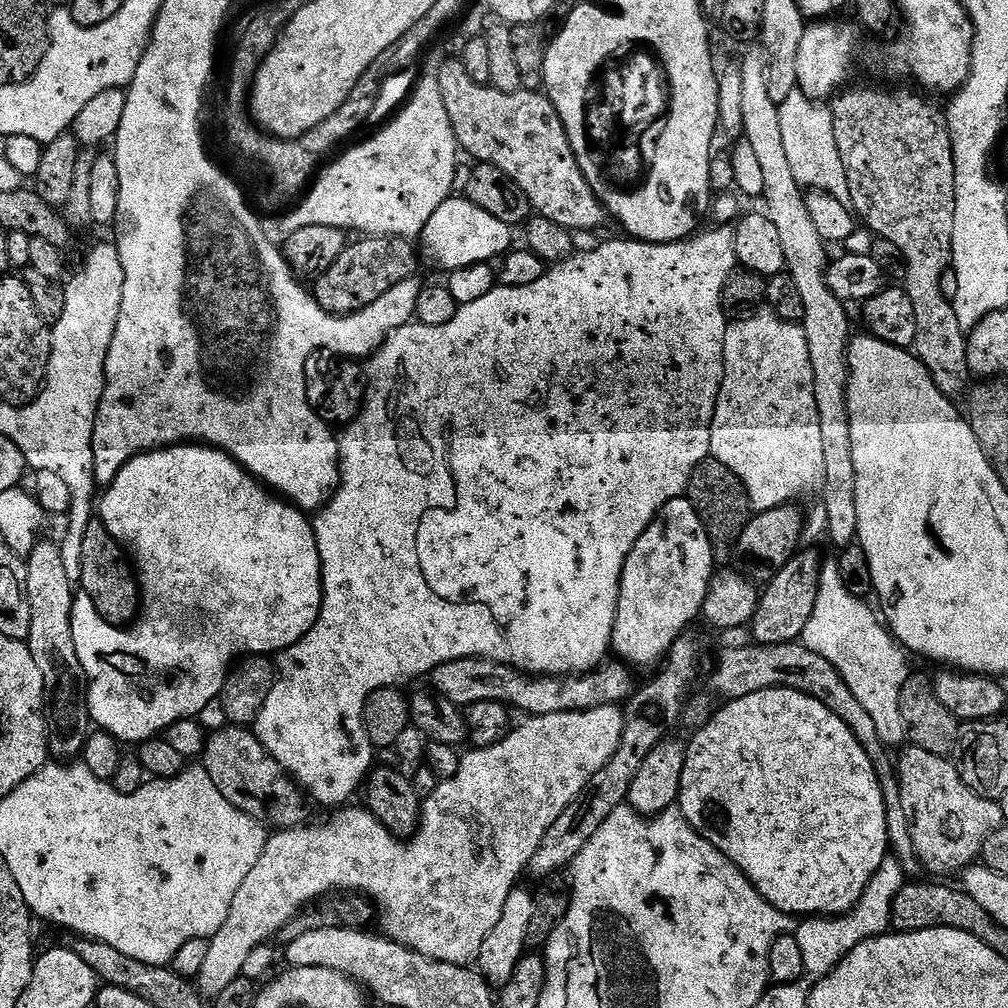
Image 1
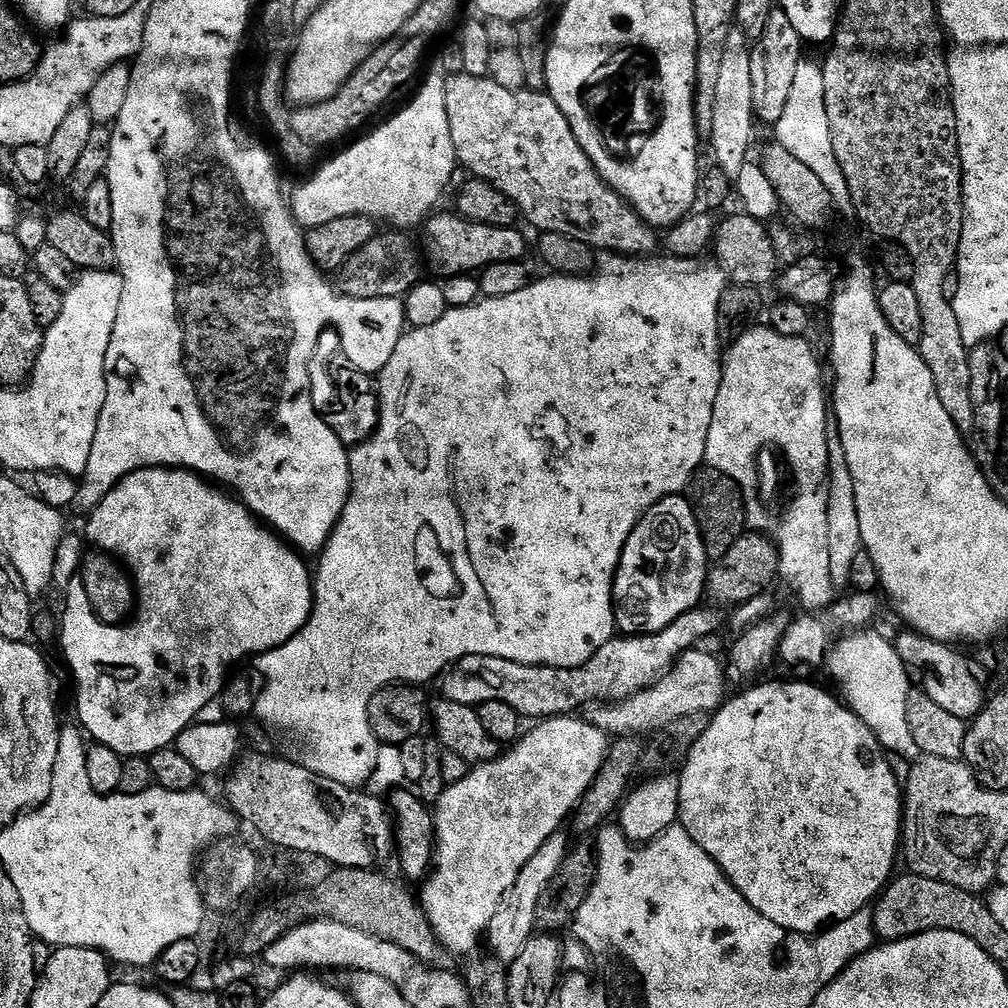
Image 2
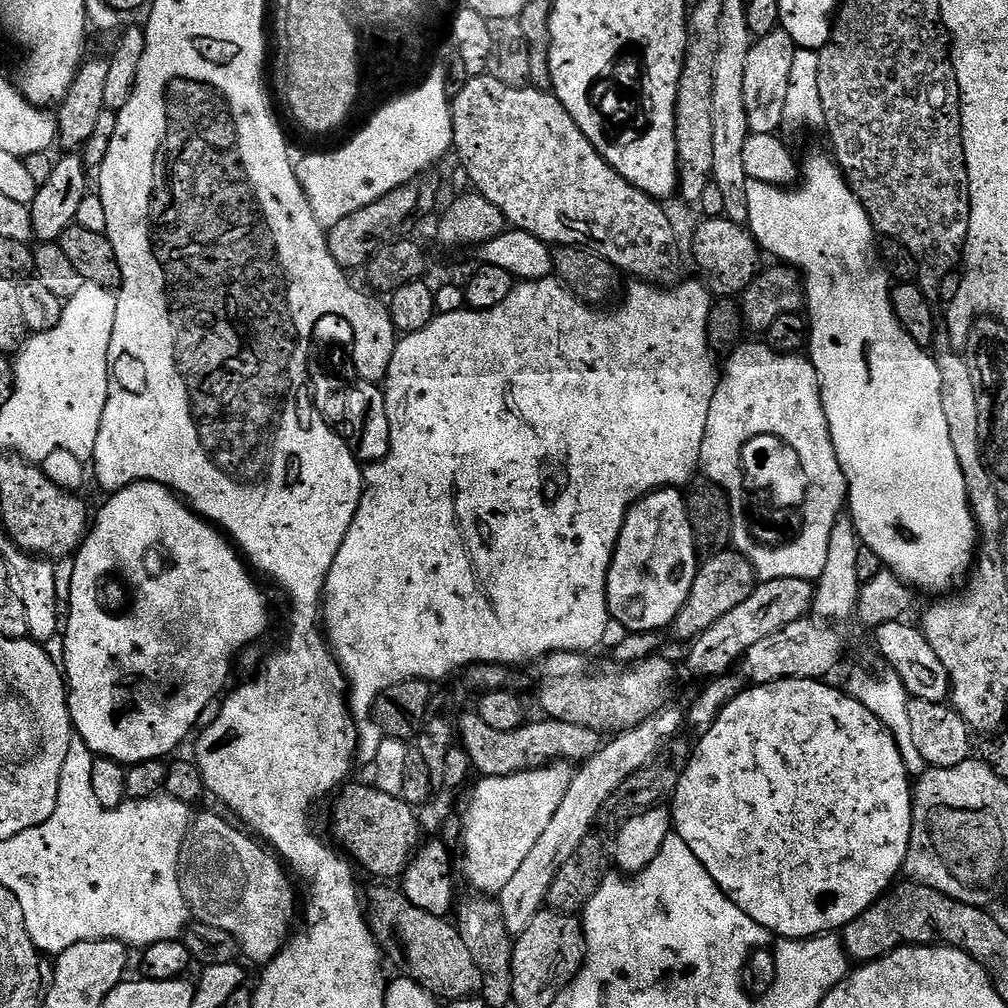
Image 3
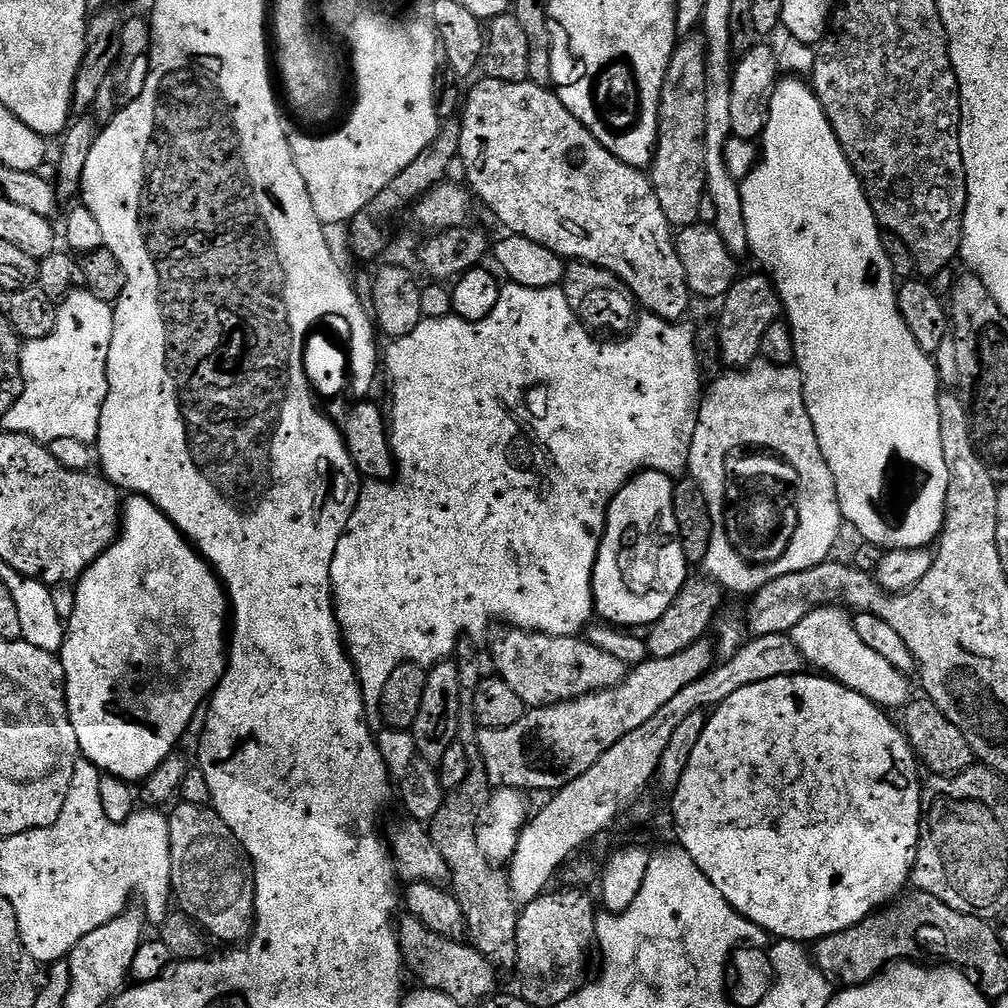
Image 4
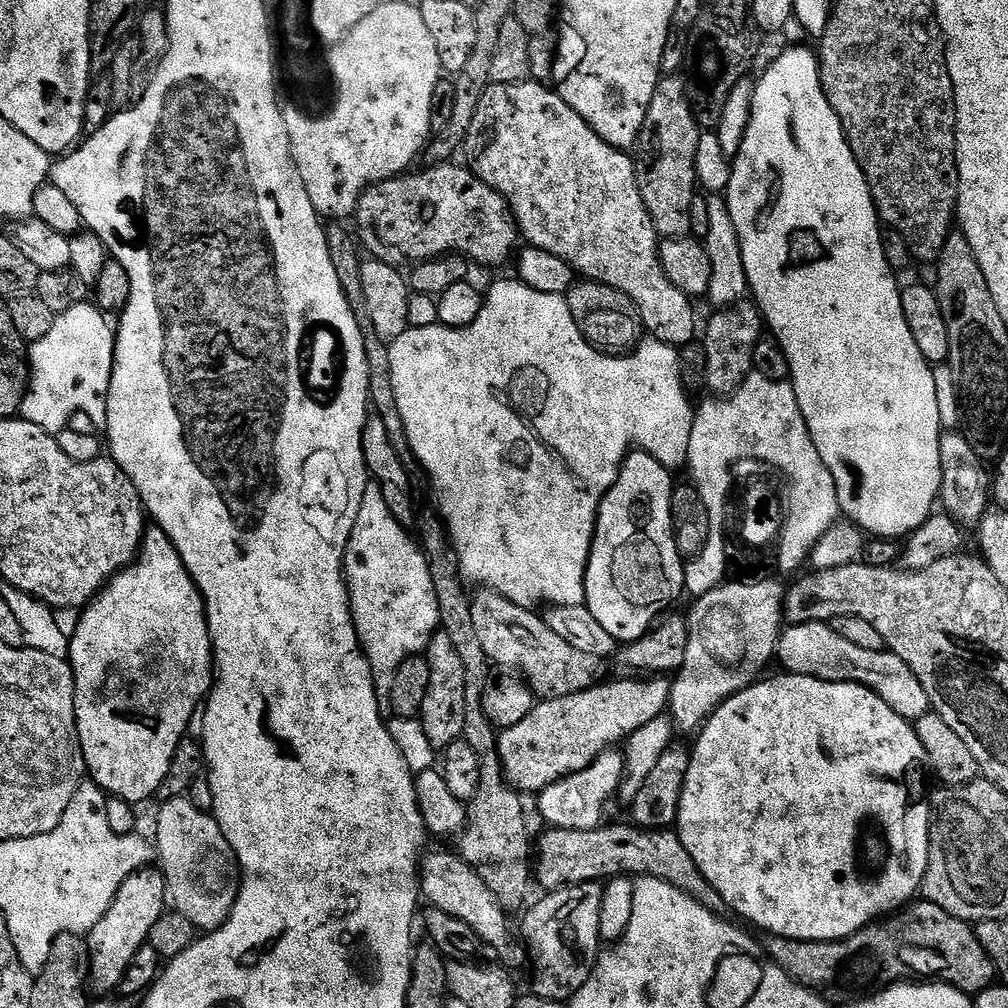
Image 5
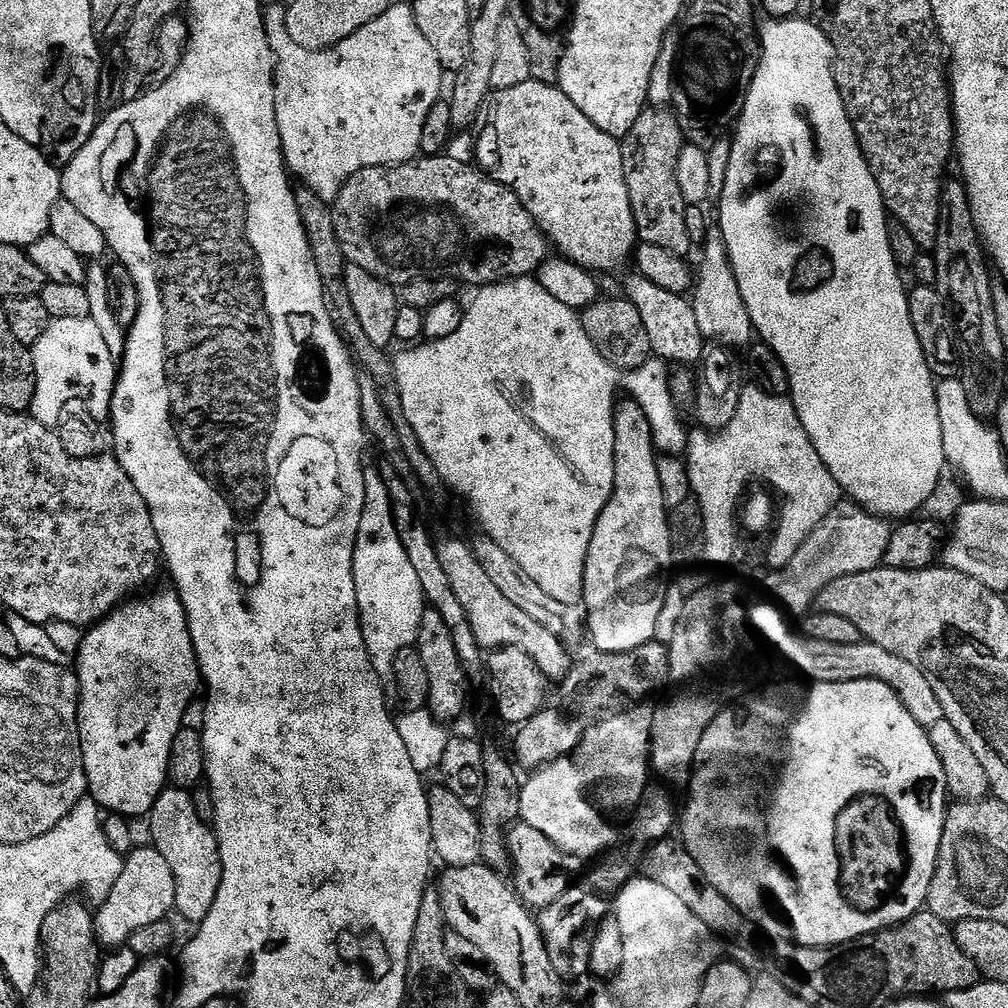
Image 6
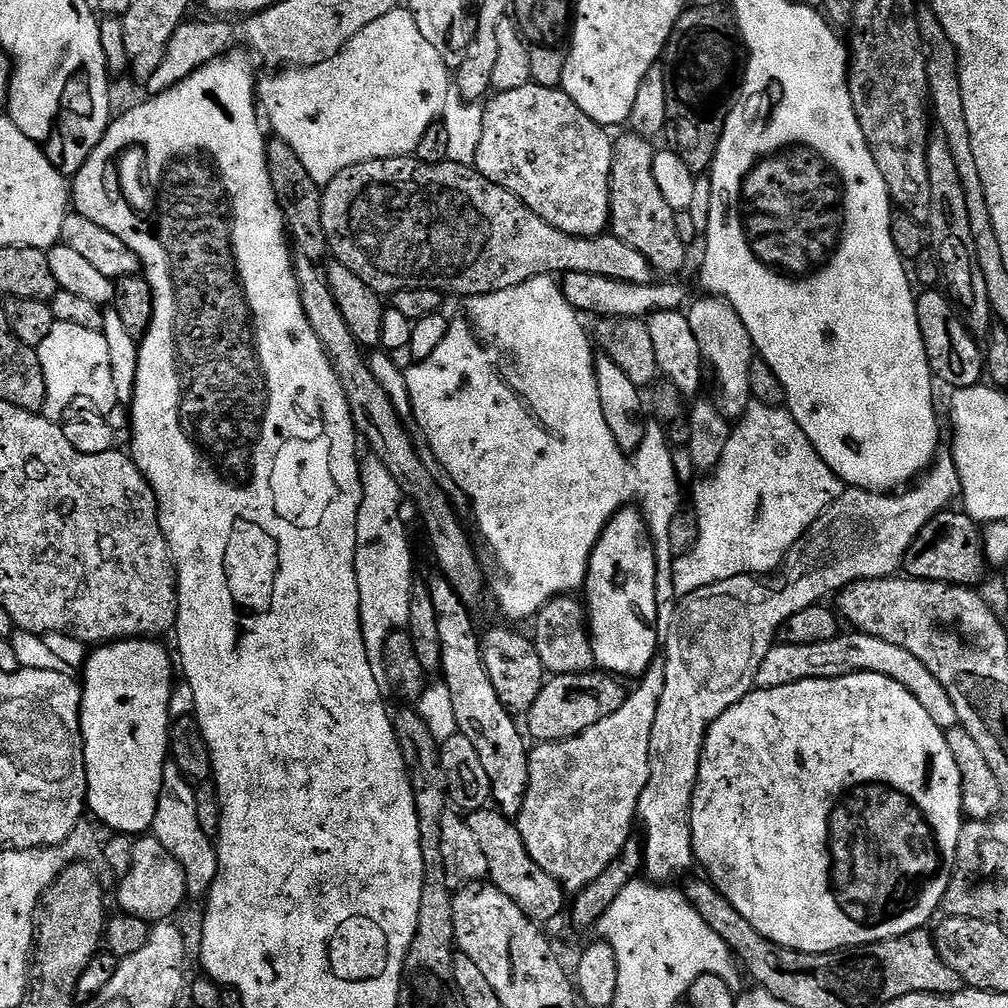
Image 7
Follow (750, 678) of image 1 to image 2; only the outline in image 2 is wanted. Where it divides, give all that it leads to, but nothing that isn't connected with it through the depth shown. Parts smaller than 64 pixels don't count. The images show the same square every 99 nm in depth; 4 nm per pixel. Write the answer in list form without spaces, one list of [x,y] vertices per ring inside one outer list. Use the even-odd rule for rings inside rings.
[[[696,647],[682,653],[665,676],[625,700],[597,703],[589,707],[586,719],[609,738],[638,738],[642,732],[655,734],[686,714],[715,713],[725,703],[726,668],[720,656],[702,654]]]

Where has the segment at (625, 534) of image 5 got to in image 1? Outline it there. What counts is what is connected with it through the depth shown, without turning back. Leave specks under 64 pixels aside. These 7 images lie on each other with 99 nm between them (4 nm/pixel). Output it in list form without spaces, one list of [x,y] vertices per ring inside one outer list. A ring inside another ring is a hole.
[[[688,499],[672,500],[656,513],[652,525],[644,531],[642,538],[638,538],[638,542],[634,542],[622,570],[611,647],[619,659],[637,669],[648,668],[651,664],[659,665],[665,659],[675,640],[689,631],[688,623],[703,613],[704,599],[714,575],[712,555],[714,549],[708,532]]]

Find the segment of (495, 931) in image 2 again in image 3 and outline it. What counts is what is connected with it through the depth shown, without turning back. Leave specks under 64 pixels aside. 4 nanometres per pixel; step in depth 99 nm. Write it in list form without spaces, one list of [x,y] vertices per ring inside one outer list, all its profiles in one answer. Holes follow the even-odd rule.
[[[665,706],[659,712],[655,712],[650,718],[646,718],[638,726],[634,726],[629,732],[621,732],[613,735],[612,740],[605,743],[596,751],[589,760],[583,761],[575,769],[570,790],[566,790],[566,796],[554,810],[554,816],[546,825],[542,838],[534,842],[530,854],[522,866],[514,873],[514,878],[506,882],[506,886],[498,893],[498,903],[502,910],[502,922],[506,922],[506,930],[514,938],[534,922],[534,918],[545,907],[548,898],[548,887],[554,882],[554,874],[570,858],[570,854],[579,852],[584,840],[593,831],[592,823],[604,810],[604,803],[626,782],[634,770],[642,770],[642,766],[649,764],[656,757],[656,753],[664,747],[665,743],[677,735],[676,732],[686,720],[686,712],[683,707],[672,708]]]

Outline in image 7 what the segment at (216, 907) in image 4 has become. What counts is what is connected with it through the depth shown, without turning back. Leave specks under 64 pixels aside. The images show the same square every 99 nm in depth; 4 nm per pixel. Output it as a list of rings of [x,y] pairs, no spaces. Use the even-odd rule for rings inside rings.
[[[171,762],[165,764],[164,781],[158,798],[158,810],[154,814],[154,822],[150,832],[151,835],[158,838],[158,842],[162,842],[162,846],[166,846],[166,850],[170,850],[170,854],[174,854],[174,858],[178,858],[178,866],[182,866],[182,870],[186,874],[189,897],[200,896],[200,898],[204,898],[207,897],[208,891],[212,889],[212,883],[220,867],[218,866],[213,837],[202,834],[202,826],[198,826],[198,809],[194,806],[195,797],[196,788],[188,783],[187,778],[182,774],[182,770],[178,770],[178,766]]]

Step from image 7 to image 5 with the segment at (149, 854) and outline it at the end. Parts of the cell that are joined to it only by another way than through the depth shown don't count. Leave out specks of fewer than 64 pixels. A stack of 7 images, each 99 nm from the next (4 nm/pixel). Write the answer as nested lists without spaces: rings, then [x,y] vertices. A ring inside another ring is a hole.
[[[149,866],[130,874],[130,878],[122,882],[102,922],[98,922],[98,926],[94,926],[86,933],[90,988],[91,991],[93,988],[97,992],[95,994],[97,997],[107,997],[119,989],[132,959],[141,947],[147,945],[150,930],[154,930],[154,922],[158,922],[158,918],[163,916],[165,911],[166,885],[163,872]]]

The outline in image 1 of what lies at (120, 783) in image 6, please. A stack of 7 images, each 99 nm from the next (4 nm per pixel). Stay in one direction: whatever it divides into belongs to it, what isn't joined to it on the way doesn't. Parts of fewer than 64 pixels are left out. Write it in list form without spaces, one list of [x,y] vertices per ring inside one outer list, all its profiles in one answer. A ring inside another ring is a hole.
[[[189,442],[174,444],[171,448],[155,448],[152,452],[143,452],[130,462],[126,462],[126,466],[118,470],[114,482],[107,485],[103,492],[98,500],[98,519],[130,557],[130,563],[136,573],[136,582],[140,586],[140,610],[138,619],[131,626],[113,626],[101,618],[98,610],[94,610],[94,602],[90,602],[88,596],[77,595],[72,608],[74,648],[88,679],[86,699],[91,723],[99,731],[108,732],[125,745],[139,746],[152,737],[167,733],[169,726],[174,722],[199,717],[199,712],[211,700],[213,703],[219,697],[224,679],[227,678],[234,662],[247,655],[279,654],[285,648],[294,646],[311,630],[320,616],[320,607],[324,601],[322,562],[318,554],[313,521],[295,504],[285,502],[279,495],[265,488],[233,456],[227,456],[219,448],[205,446],[200,442]]]

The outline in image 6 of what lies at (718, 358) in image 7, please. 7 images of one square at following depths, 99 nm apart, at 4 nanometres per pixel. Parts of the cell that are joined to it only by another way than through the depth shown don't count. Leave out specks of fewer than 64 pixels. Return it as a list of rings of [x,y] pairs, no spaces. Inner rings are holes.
[[[712,226],[704,240],[704,253],[700,256],[700,269],[697,267],[694,272],[690,299],[694,318],[698,318],[698,330],[704,335],[705,341],[722,344],[733,350],[747,349],[753,343],[750,310],[746,310],[746,302],[742,302],[742,290],[738,290],[738,280],[734,278],[719,227]]]

